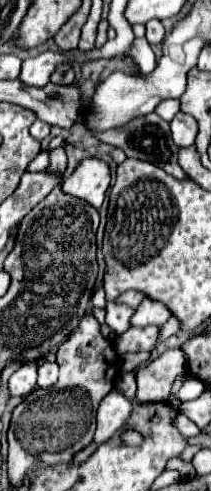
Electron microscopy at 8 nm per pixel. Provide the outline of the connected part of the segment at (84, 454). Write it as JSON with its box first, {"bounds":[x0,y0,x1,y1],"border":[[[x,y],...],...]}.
{"bounds":[72,389,134,465],"border":[[[112,389],[112,393],[108,393],[108,397],[104,397],[104,401],[98,407],[98,427],[92,443],[80,453],[76,453],[76,457],[72,457],[72,465],[82,465],[102,443],[110,441],[112,435],[128,421],[132,411],[134,403],[120,389]]]}

